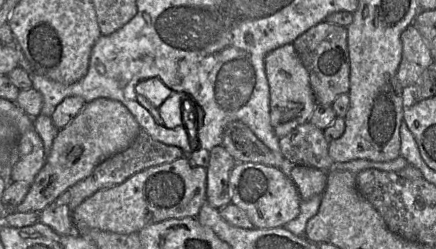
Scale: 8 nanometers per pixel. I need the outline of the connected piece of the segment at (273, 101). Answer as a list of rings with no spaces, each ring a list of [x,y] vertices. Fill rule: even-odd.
[[[293,43],[269,52],[264,58],[264,65],[270,91],[270,122],[275,134],[281,139],[310,119],[317,102],[310,85],[309,73]]]

